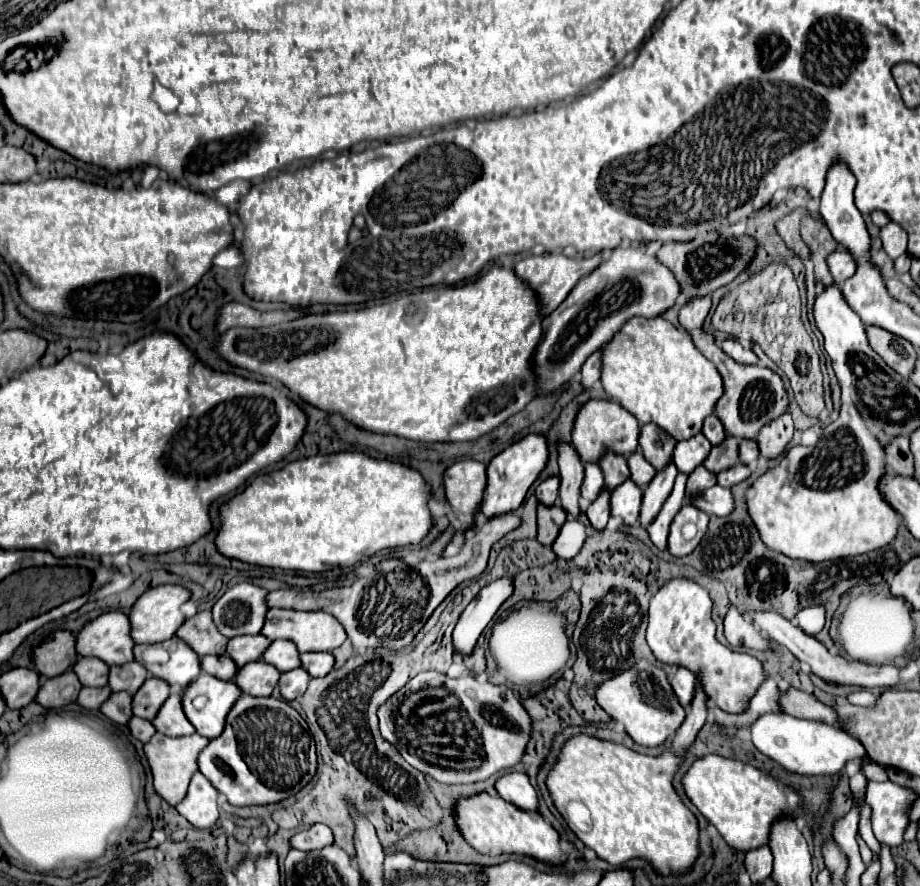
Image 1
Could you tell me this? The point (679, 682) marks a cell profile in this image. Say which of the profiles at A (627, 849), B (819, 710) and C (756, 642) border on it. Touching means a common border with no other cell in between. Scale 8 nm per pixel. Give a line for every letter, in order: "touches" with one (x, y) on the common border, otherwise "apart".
A: touches (692, 695)
B: apart
C: apart

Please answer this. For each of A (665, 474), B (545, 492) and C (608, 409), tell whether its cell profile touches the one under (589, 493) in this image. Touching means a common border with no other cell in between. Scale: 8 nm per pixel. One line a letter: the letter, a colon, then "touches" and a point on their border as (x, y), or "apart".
A: apart
B: apart
C: touches (590, 460)

